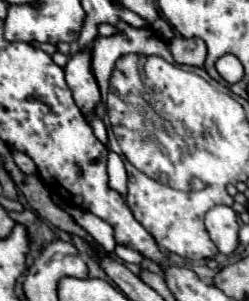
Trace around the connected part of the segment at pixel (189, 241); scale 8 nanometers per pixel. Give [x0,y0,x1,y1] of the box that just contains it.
[124,160,232,260]

